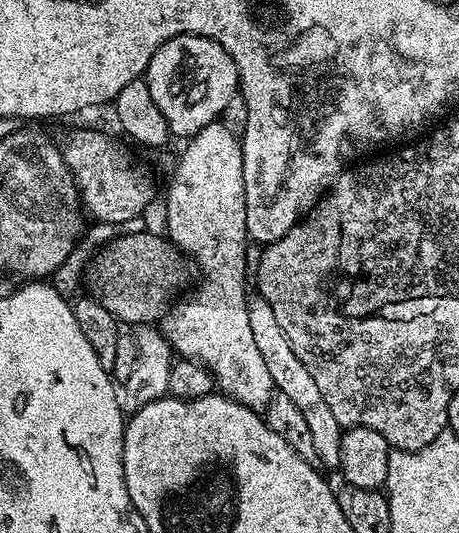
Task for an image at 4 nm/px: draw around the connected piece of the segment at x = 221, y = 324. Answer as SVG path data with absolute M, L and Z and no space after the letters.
M222 120L201 127L186 142L183 154L175 165L171 186L167 189L166 236L180 253L193 262L194 268L203 272L203 278L184 296L176 300L161 318L163 338L171 344L180 358L195 361L210 371L218 392L224 397L262 414L272 395L277 391L273 375L265 367L265 359L253 340L249 328L247 302L247 224L245 223L245 179L243 178L243 146L236 130L223 124Z

